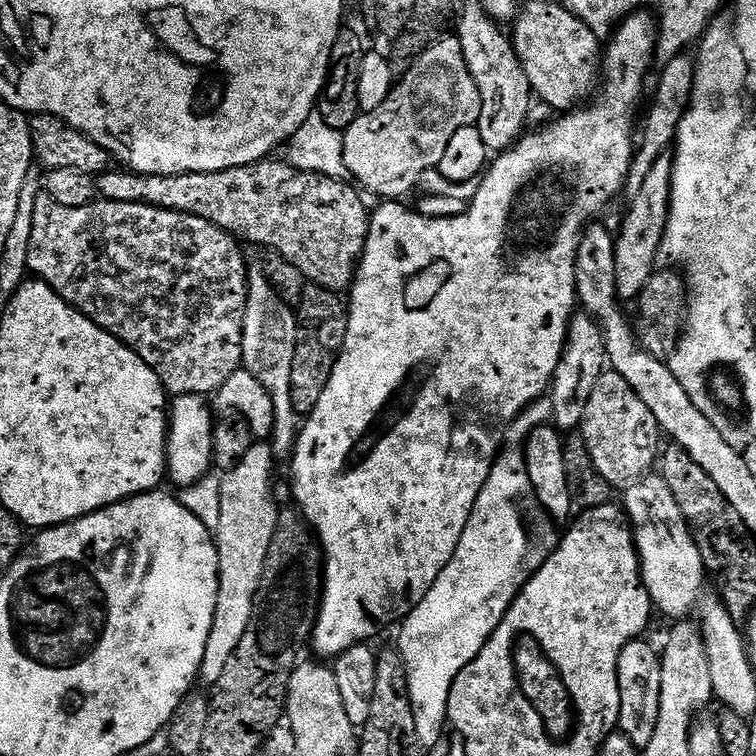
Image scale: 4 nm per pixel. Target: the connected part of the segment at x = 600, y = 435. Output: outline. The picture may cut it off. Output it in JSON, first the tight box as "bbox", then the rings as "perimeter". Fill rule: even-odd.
{"bbox":[578,370,662,486],"perimeter":[[[605,370],[594,383],[578,432],[586,442],[586,450],[590,450],[598,474],[613,486],[629,486],[643,479],[657,463],[662,439],[660,426],[630,384],[616,371]]]}

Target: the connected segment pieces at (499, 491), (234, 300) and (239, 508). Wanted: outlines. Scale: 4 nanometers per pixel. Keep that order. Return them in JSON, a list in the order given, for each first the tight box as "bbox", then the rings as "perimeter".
[{"bbox":[398,398,563,742],"perimeter":[[[541,398],[529,404],[508,427],[503,445],[492,462],[490,474],[478,494],[478,502],[474,502],[474,510],[466,522],[466,530],[462,530],[462,538],[450,562],[442,574],[438,574],[426,598],[422,598],[422,602],[418,602],[418,606],[399,625],[398,655],[402,661],[403,675],[408,675],[406,696],[413,707],[411,717],[416,721],[416,738],[421,742],[427,741],[428,731],[447,717],[450,690],[460,671],[479,654],[490,634],[494,634],[498,622],[502,622],[504,608],[514,602],[514,594],[524,588],[524,584],[543,566],[544,560],[551,556],[560,541],[558,532],[556,536],[552,529],[553,521],[535,498],[524,458],[526,454],[558,454],[558,445],[563,442],[559,433],[531,434],[532,428],[546,422],[548,424],[552,419],[550,400]]]},{"bbox":[28,194,248,396],"perimeter":[[[47,194],[38,197],[34,210],[32,236],[28,250],[28,270],[48,284],[63,300],[76,308],[84,316],[89,316],[100,328],[112,336],[117,336],[127,348],[142,358],[142,362],[151,368],[153,377],[161,380],[163,391],[178,396],[202,396],[215,394],[235,371],[242,368],[244,355],[242,342],[244,338],[244,315],[248,301],[248,269],[244,256],[240,253],[237,237],[229,235],[217,225],[194,217],[190,214],[176,212],[174,209],[155,208],[154,205],[131,204],[130,202],[97,199],[84,208],[66,207],[54,202]]]},{"bbox":[199,442,280,686],"perimeter":[[[268,442],[249,443],[246,454],[236,467],[225,471],[221,479],[220,508],[214,513],[214,539],[220,559],[220,585],[218,602],[214,610],[214,622],[210,626],[210,638],[206,642],[206,654],[202,658],[199,679],[214,686],[226,670],[226,662],[238,650],[242,634],[252,620],[256,592],[264,576],[270,542],[274,538],[280,512],[272,497],[272,471],[278,463],[274,449]]]}]

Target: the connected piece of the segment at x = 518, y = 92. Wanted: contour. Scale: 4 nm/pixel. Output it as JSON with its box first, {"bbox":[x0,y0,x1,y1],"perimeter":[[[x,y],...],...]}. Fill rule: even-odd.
{"bbox":[458,2,534,154],"perimeter":[[[477,2],[466,5],[460,16],[458,39],[466,58],[466,66],[480,91],[478,127],[482,142],[496,154],[511,148],[525,131],[524,123],[528,120],[528,111],[532,108],[532,100],[534,101],[532,87],[516,56],[513,41],[504,37],[503,30],[505,29],[488,16],[483,6]]]}

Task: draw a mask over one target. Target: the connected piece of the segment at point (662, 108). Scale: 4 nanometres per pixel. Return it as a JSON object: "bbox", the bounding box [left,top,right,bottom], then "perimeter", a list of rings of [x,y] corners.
{"bbox":[626,54,696,193],"perimeter":[[[686,54],[675,56],[667,61],[661,68],[662,74],[658,80],[654,98],[644,124],[642,144],[637,147],[633,155],[631,170],[628,172],[628,183],[626,185],[629,193],[635,193],[641,183],[649,174],[650,168],[656,162],[658,156],[669,149],[675,141],[676,132],[680,126],[681,118],[692,99],[693,80],[696,77],[695,61]]]}

